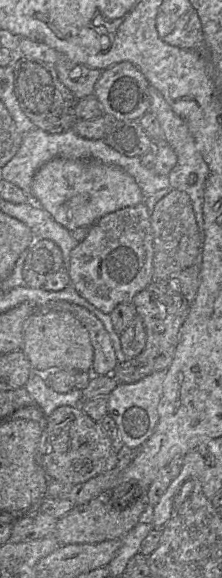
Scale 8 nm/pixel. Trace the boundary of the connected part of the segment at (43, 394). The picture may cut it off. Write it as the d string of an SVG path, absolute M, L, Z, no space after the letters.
M36 371L32 372L25 387L46 415L61 406L81 407L84 402L82 390L73 389L68 393L57 393L47 384L45 375Z

